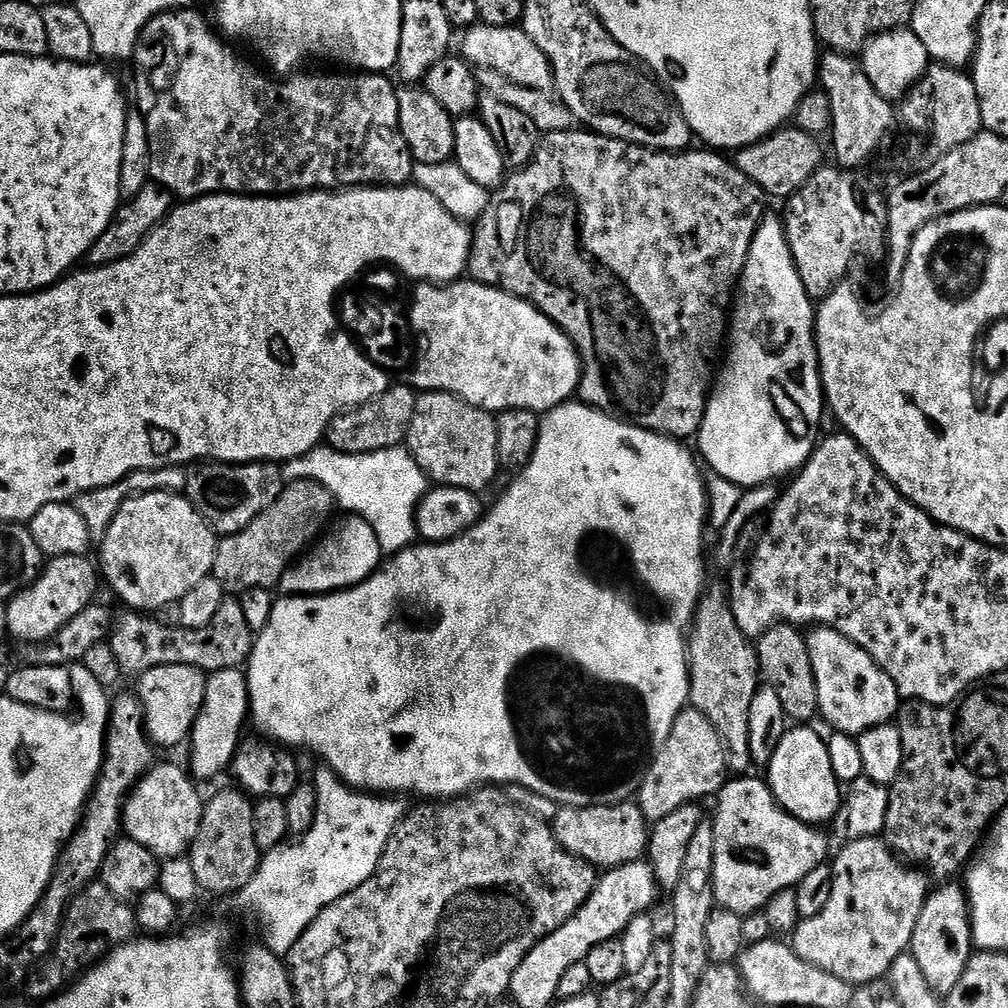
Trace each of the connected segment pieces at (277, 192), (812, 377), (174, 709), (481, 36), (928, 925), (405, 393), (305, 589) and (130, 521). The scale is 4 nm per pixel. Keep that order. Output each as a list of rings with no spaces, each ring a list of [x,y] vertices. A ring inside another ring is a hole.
[[[173,10],[164,12],[161,16],[156,16],[145,26],[142,34],[136,43],[136,54],[134,57],[134,65],[136,64],[136,104],[135,107],[144,115],[146,122],[146,130],[150,138],[150,154],[148,155],[148,174],[155,183],[160,184],[164,189],[172,193],[173,197],[179,198],[181,201],[199,200],[202,196],[214,196],[217,194],[235,194],[238,196],[255,196],[257,198],[279,198],[289,194],[299,194],[301,192],[315,192],[317,190],[343,190],[345,188],[363,188],[365,186],[379,186],[381,188],[398,188],[407,185],[412,180],[412,170],[414,161],[410,150],[406,146],[406,142],[402,138],[402,130],[398,122],[398,100],[396,93],[397,85],[392,85],[388,81],[389,77],[384,74],[344,74],[348,76],[339,76],[336,72],[308,72],[309,70],[300,70],[295,74],[289,74],[283,78],[273,78],[271,75],[263,76],[258,69],[252,64],[247,64],[234,49],[231,48],[227,39],[218,35],[217,29],[197,10]]]
[[[765,215],[756,228],[734,296],[726,355],[715,377],[698,433],[699,455],[702,460],[704,455],[703,463],[708,463],[722,479],[741,484],[741,489],[779,482],[783,476],[791,477],[808,463],[821,435],[820,419],[824,412],[826,416],[824,387],[820,384],[820,359],[816,353],[814,301],[802,286],[802,278],[798,278],[783,219],[779,215]]]
[[[154,666],[135,681],[134,691],[142,702],[144,729],[157,749],[176,748],[192,734],[202,702],[206,698],[208,676],[190,666]]]
[[[477,23],[468,28],[463,36],[463,59],[476,68],[494,70],[518,86],[546,89],[553,87],[554,69],[552,63],[548,61],[548,55],[534,42],[534,38],[530,38],[524,33],[523,27],[509,26],[503,28],[502,26]]]
[[[944,882],[940,888],[929,895],[924,903],[922,914],[918,918],[918,926],[914,926],[910,955],[918,962],[926,982],[937,996],[949,996],[958,986],[958,978],[968,965],[969,956],[973,955],[972,917],[968,911],[968,898],[959,883]]]
[[[393,383],[370,402],[340,413],[328,424],[327,447],[342,454],[370,454],[387,448],[399,448],[408,439],[410,422],[414,422],[414,406],[418,392],[411,383]]]
[[[349,515],[337,528],[329,527],[282,574],[278,585],[284,594],[327,594],[343,592],[345,588],[355,588],[367,580],[382,564],[382,553],[378,534],[361,516]],[[332,528],[332,529],[331,529]],[[381,559],[381,560],[380,560]]]
[[[147,492],[141,496],[131,496],[118,510],[114,522],[110,522],[100,548],[99,567],[108,584],[125,600],[132,610],[152,610],[164,608],[167,604],[179,605],[181,598],[190,594],[202,578],[212,575],[216,557],[217,533],[198,514],[188,497],[175,492]]]

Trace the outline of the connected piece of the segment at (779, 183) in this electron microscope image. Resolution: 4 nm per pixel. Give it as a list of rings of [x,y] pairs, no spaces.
[[[788,126],[783,131],[774,132],[764,140],[758,141],[735,153],[734,163],[746,178],[760,187],[761,193],[787,198],[794,195],[800,187],[825,163],[821,141],[806,134],[802,129]]]

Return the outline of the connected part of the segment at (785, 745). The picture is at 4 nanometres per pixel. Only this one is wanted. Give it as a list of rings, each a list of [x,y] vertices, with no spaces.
[[[792,726],[785,731],[778,742],[778,750],[774,750],[774,758],[766,766],[766,780],[771,785],[777,802],[802,823],[824,826],[827,820],[837,819],[842,808],[842,784],[837,780],[834,769],[830,764],[830,754],[825,737],[820,737],[812,726]]]

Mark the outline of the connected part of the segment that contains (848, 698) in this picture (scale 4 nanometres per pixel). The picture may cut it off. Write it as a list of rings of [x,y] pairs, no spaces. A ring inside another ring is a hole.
[[[816,626],[807,633],[810,666],[818,686],[818,712],[837,733],[859,737],[861,732],[887,724],[900,711],[902,697],[894,682],[850,638],[833,628]]]

